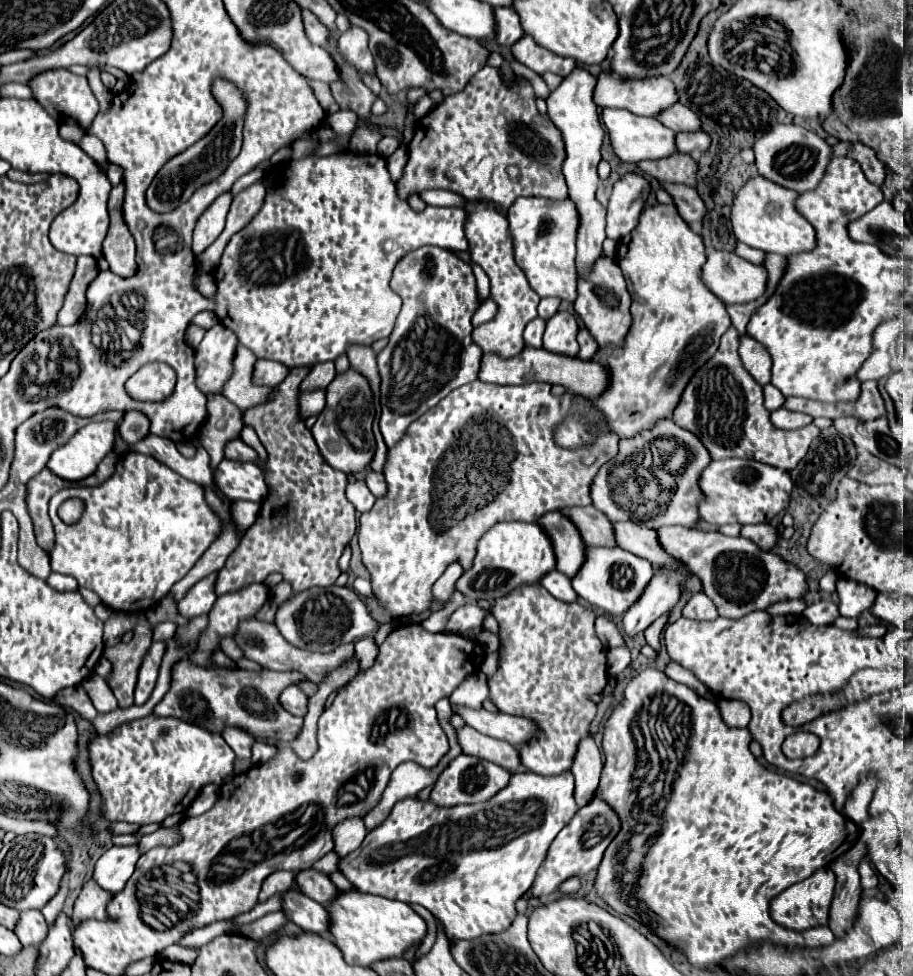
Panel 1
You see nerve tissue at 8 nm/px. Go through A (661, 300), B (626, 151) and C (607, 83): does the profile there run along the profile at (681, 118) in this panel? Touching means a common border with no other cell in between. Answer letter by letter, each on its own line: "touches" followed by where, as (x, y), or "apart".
A: apart
B: touches (665, 125)
C: touches (667, 108)

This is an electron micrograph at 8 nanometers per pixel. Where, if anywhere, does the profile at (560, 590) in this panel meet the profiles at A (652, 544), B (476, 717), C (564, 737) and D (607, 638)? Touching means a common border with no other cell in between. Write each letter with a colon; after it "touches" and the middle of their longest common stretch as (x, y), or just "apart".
A: apart
B: apart
C: touches (556, 597)
D: apart

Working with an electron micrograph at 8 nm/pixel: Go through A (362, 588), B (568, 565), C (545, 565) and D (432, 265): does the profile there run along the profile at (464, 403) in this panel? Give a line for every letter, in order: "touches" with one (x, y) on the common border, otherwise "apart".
A: touches (372, 589)
B: touches (546, 513)
C: touches (491, 527)
D: touches (431, 408)

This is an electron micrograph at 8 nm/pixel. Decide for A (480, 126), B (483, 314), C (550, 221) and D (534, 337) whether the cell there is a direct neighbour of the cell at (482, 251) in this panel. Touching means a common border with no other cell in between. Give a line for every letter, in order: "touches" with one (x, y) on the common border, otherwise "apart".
A: touches (487, 202)
B: touches (496, 308)
C: touches (515, 258)
D: touches (525, 328)

